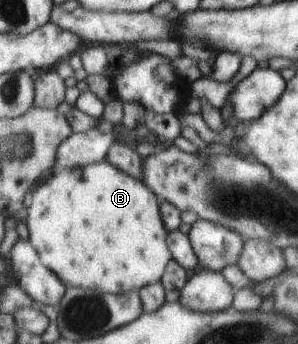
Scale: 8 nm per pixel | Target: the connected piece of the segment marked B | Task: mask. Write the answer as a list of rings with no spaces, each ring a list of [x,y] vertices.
[[[106,160],[80,168],[59,169],[47,177],[46,184],[38,184],[30,192],[28,207],[22,214],[29,232],[28,241],[32,248],[42,252],[42,260],[58,272],[58,280],[67,288],[94,288],[110,294],[138,290],[160,281],[169,264],[168,230],[158,214],[156,196],[148,192],[143,181],[120,172],[121,169]]]

